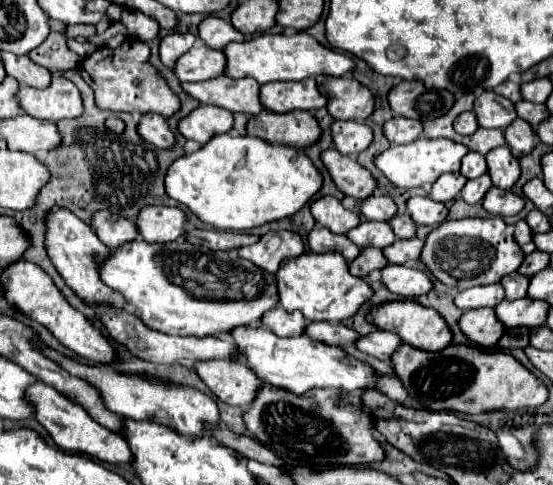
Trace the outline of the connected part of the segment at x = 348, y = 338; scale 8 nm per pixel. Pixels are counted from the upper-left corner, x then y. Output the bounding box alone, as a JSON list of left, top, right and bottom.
[306,322,360,346]

